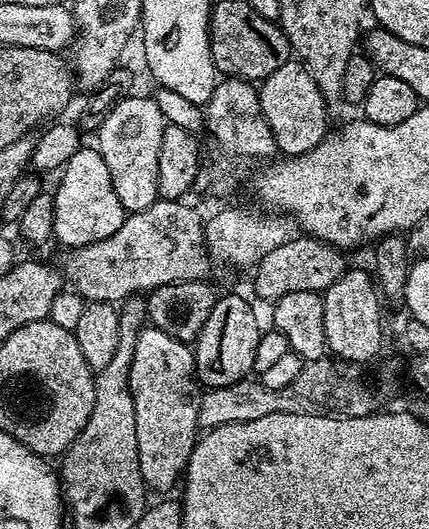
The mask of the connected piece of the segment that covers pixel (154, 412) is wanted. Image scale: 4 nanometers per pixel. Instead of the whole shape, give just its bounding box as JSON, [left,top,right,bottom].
[130,326,202,493]

